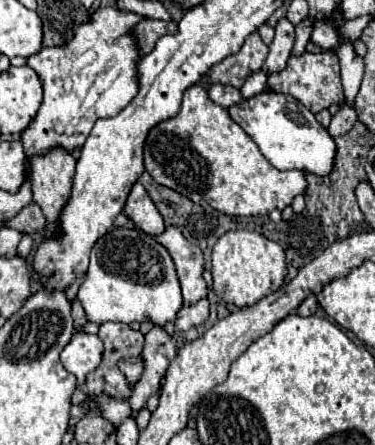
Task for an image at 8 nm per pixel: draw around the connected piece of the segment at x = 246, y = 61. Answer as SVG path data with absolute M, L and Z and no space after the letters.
M251 33L245 39L243 47L237 51L237 55L231 55L231 57L219 61L217 65L213 65L207 73L207 77L211 79L211 83L233 85L239 89L247 75L261 69L267 53L269 53L269 47L261 41L259 33Z

